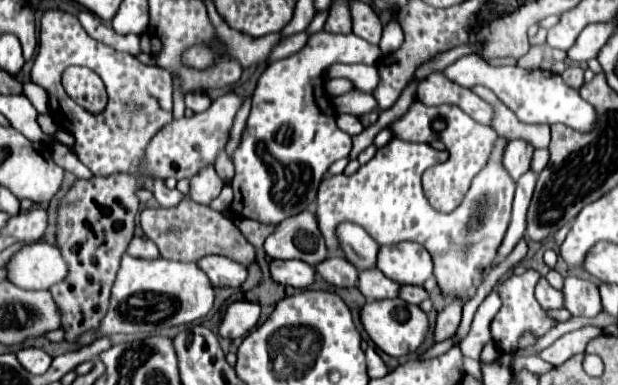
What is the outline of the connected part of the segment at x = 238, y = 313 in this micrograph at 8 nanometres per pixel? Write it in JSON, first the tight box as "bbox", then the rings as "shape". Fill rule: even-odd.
{"bbox":[219,302,261,340],"shape":[[[233,302],[225,312],[225,318],[219,326],[219,334],[231,340],[239,336],[247,336],[249,330],[257,326],[259,314],[261,314],[261,306],[257,302]]]}

